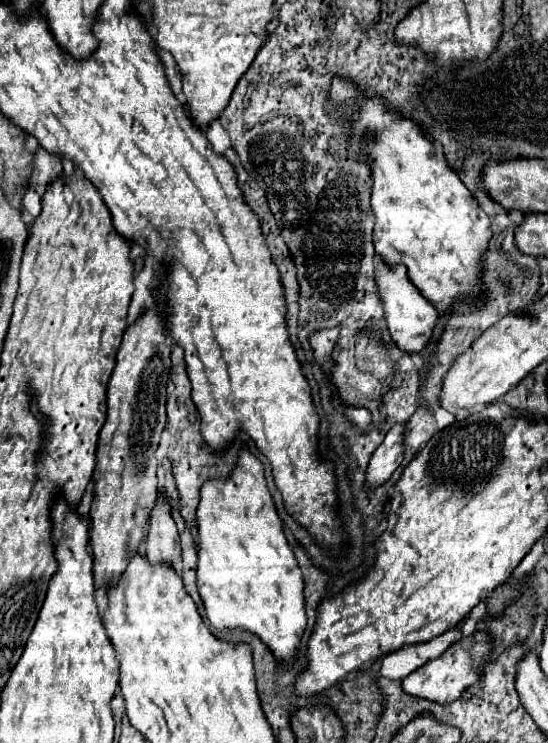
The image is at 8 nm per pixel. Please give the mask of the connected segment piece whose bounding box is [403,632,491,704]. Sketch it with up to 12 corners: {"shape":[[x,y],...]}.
{"shape":[[477,632],[403,680],[407,694],[451,704],[473,686],[491,642]]}

